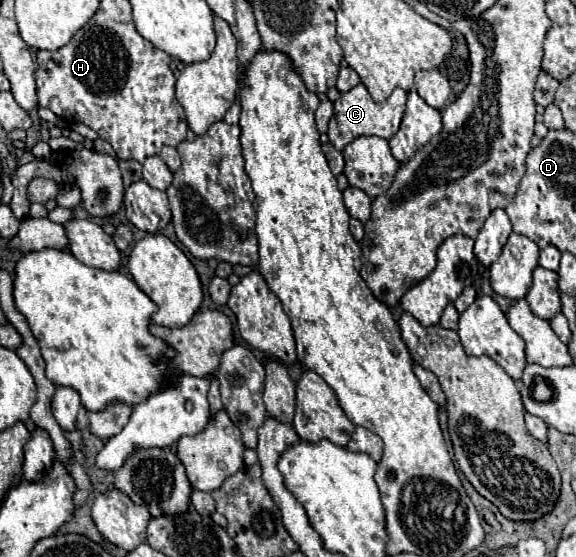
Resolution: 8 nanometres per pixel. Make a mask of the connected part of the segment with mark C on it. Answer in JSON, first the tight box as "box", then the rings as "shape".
{"box":[327,84,407,150],"shape":[[[363,84],[351,88],[349,92],[341,94],[341,98],[335,102],[335,114],[333,114],[333,118],[329,122],[329,130],[327,130],[331,144],[337,150],[343,150],[347,144],[351,144],[359,136],[379,136],[379,138],[389,140],[399,130],[401,116],[405,112],[405,100],[407,100],[407,92],[401,88],[395,88],[393,94],[381,104],[371,100],[371,96]]]}

